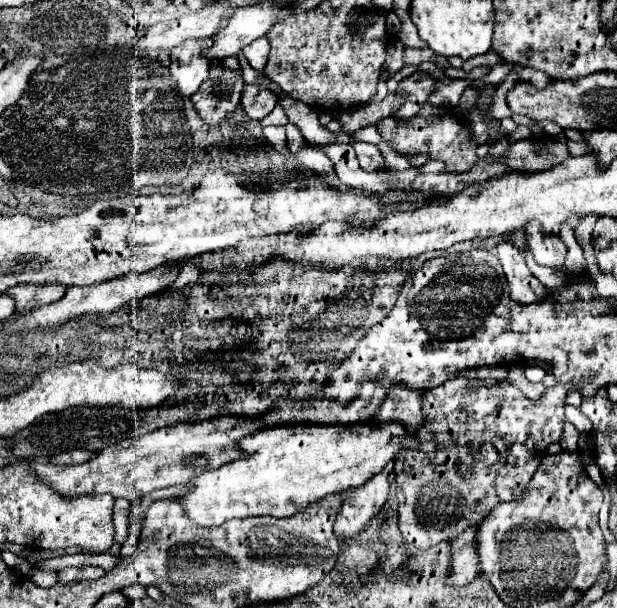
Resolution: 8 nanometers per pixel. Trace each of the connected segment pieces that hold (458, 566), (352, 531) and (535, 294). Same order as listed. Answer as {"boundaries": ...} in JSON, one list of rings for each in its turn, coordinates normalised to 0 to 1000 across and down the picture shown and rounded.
{"boundaries":[[[[775,867],[752,870],[739,890],[733,890],[733,929],[729,929],[729,959],[749,965],[762,959],[775,942]]],[[[632,758],[613,781],[603,781],[590,798],[567,804],[567,814],[558,821],[541,860],[545,883],[574,883],[590,867],[590,860],[619,837],[629,817],[629,778],[635,768],[639,758]]],[[[810,400],[804,413],[827,472],[827,492],[846,502],[878,495],[885,488],[885,475],[853,439],[849,419],[823,400]]]]}

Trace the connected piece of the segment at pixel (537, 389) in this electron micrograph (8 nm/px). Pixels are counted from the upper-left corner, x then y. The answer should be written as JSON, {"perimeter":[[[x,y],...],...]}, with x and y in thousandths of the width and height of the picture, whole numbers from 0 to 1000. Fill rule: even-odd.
{"perimeter":[[[856,630],[846,637],[846,646],[859,656],[859,660],[872,660],[885,643],[885,633],[882,630]]]}

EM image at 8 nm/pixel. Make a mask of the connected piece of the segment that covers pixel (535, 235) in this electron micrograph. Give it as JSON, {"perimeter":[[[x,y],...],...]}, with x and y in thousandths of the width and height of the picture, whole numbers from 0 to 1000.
{"perimeter":[[[862,367],[862,370],[853,370],[853,396],[856,396],[856,410],[865,419],[865,429],[872,436],[891,439],[891,442],[914,439],[921,410],[908,396],[908,390],[898,390],[898,387],[882,390],[882,383],[875,383],[875,370]]]}

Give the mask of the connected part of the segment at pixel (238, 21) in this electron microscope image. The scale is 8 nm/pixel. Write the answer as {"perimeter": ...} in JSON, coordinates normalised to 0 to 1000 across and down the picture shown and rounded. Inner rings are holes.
{"perimeter":[[[415,5],[386,12],[376,28],[370,31],[366,48],[344,58],[344,77],[334,84],[337,97],[363,97],[386,90],[389,81],[412,64],[434,54],[444,41],[447,28],[447,5]]]}

